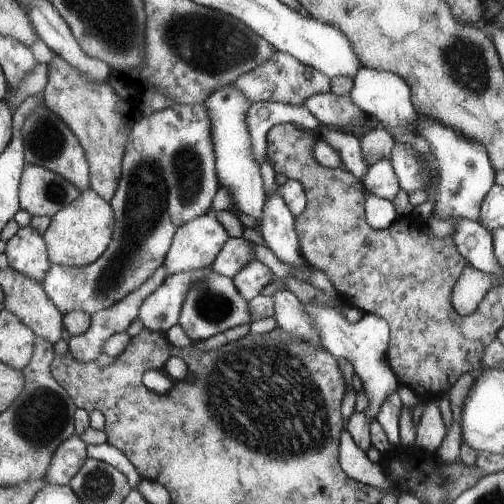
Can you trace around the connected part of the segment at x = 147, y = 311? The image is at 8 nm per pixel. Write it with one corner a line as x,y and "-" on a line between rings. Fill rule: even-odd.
210,268
176,272
167,276
166,280
154,290
138,308
138,318
146,329
166,333
179,323
182,302
194,282
206,280
210,276

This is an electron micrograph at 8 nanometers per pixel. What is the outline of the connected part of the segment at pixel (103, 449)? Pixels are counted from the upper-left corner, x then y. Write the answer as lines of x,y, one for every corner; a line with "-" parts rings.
102,443
87,446
87,457
94,458
101,462
106,462
114,468
118,468
127,478
132,490
138,488
138,484
142,482
142,476
138,474
136,466
128,460
124,452
120,452
113,444

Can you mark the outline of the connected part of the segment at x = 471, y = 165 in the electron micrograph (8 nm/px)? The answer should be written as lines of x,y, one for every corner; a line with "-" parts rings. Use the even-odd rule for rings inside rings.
416,112
416,123
412,128
416,128
416,132
424,136
424,140
428,140
428,144
432,146
432,154
440,172
440,184
436,190
431,217
436,220
460,217
484,226
480,222
480,208
488,190
495,184
496,175
486,148
478,140
466,138
462,132
456,132
454,126
446,126
434,120
434,116
426,118

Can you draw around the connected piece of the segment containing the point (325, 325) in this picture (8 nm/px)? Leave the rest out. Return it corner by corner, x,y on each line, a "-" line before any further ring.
304,304
304,310
312,318
312,326
320,334
320,342
324,349
339,360
348,360
354,371
360,377
364,390
368,394
368,408
362,412
366,420
376,420
379,415
380,406
385,403
388,396
397,392
399,386
398,378
385,361
388,348
390,347
390,326
383,317
376,314
364,313
356,323
346,320
342,312
336,308
324,308
320,304

